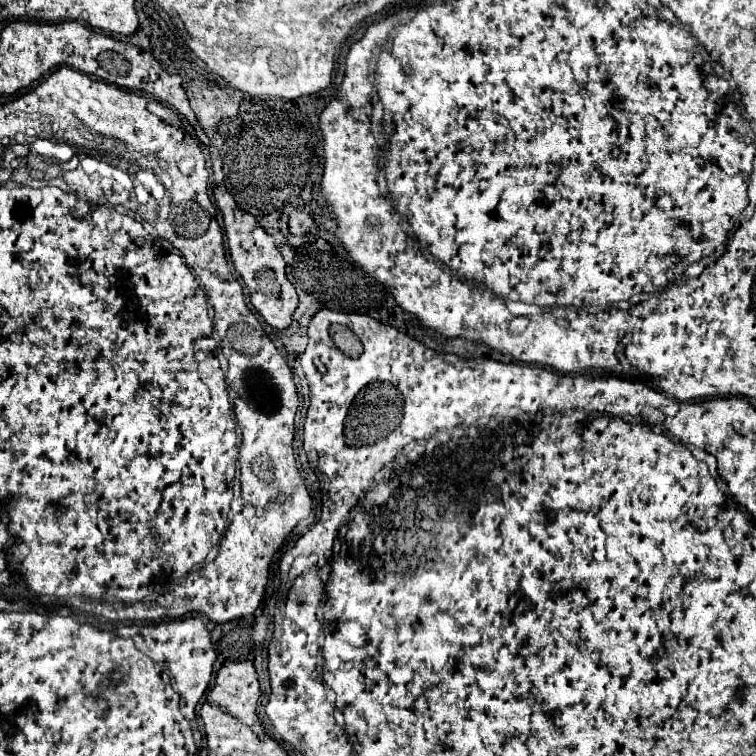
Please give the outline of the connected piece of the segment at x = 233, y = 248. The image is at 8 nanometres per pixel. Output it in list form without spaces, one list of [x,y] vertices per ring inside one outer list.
[[[213,181],[213,197],[217,209],[223,213],[223,229],[227,235],[227,245],[235,271],[241,275],[249,289],[253,307],[273,329],[287,329],[291,325],[291,315],[297,309],[297,291],[291,281],[285,277],[285,261],[279,253],[275,239],[257,223],[257,219],[243,209],[239,209],[233,195],[227,191],[223,181]]]

